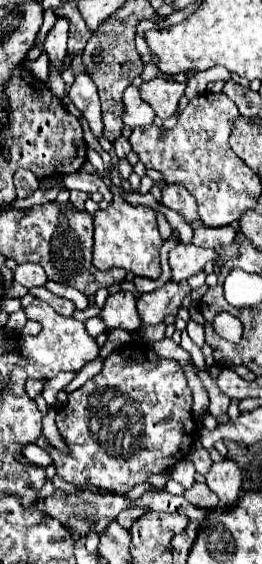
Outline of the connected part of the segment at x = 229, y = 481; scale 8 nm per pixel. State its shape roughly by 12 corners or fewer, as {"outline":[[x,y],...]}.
{"outline":[[233,460],[213,464],[207,486],[223,506],[241,494],[241,472]]}

